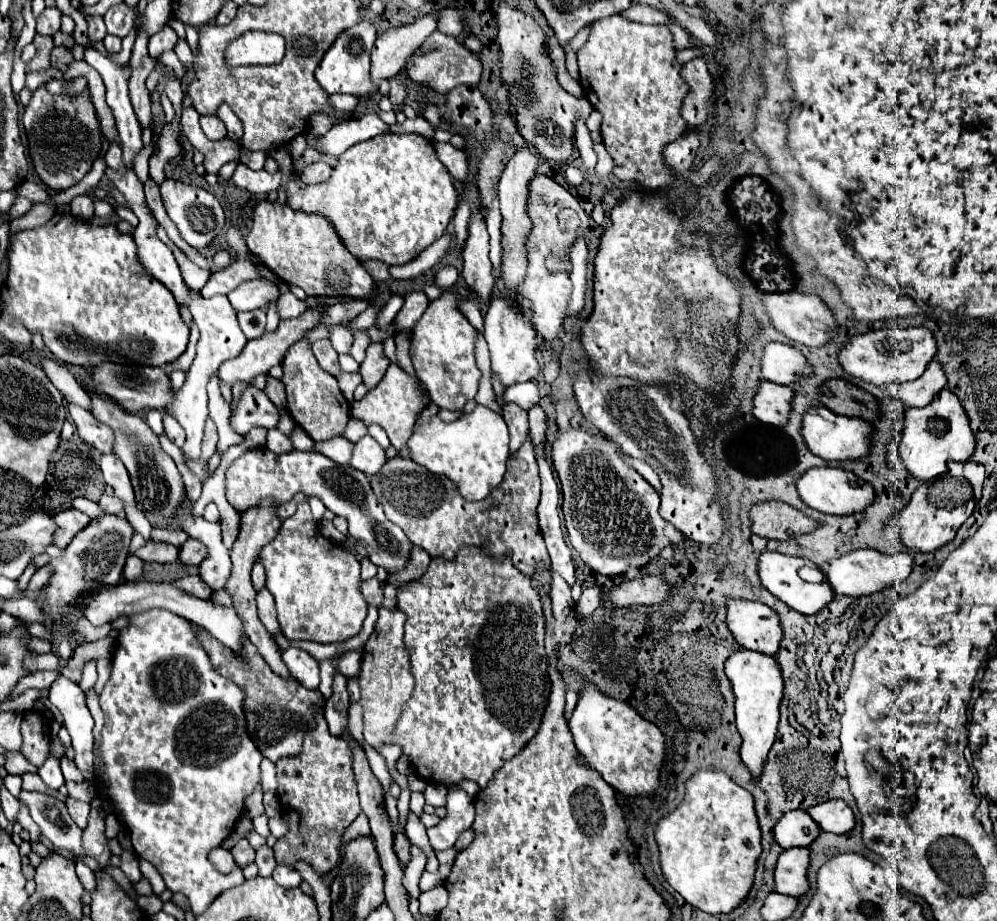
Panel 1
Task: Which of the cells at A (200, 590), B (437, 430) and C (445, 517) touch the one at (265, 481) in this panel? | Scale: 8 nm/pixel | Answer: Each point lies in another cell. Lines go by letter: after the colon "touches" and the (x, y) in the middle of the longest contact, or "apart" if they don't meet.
A: apart
B: apart
C: touches (386, 514)

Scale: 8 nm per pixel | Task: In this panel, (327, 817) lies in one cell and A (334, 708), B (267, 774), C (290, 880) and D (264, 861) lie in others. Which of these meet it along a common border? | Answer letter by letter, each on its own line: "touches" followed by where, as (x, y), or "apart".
A: touches (328, 727)
B: touches (276, 777)
C: touches (286, 864)
D: touches (274, 856)

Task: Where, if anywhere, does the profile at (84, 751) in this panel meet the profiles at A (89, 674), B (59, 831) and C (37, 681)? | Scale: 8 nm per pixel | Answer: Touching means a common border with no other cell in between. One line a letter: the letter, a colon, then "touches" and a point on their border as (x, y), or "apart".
A: touches (81, 689)
B: apart
C: touches (53, 681)

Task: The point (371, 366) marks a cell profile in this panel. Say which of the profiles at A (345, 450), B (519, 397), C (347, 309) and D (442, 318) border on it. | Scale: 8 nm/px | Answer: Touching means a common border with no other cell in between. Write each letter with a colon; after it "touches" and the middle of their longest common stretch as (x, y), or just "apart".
A: apart
B: apart
C: apart
D: apart

